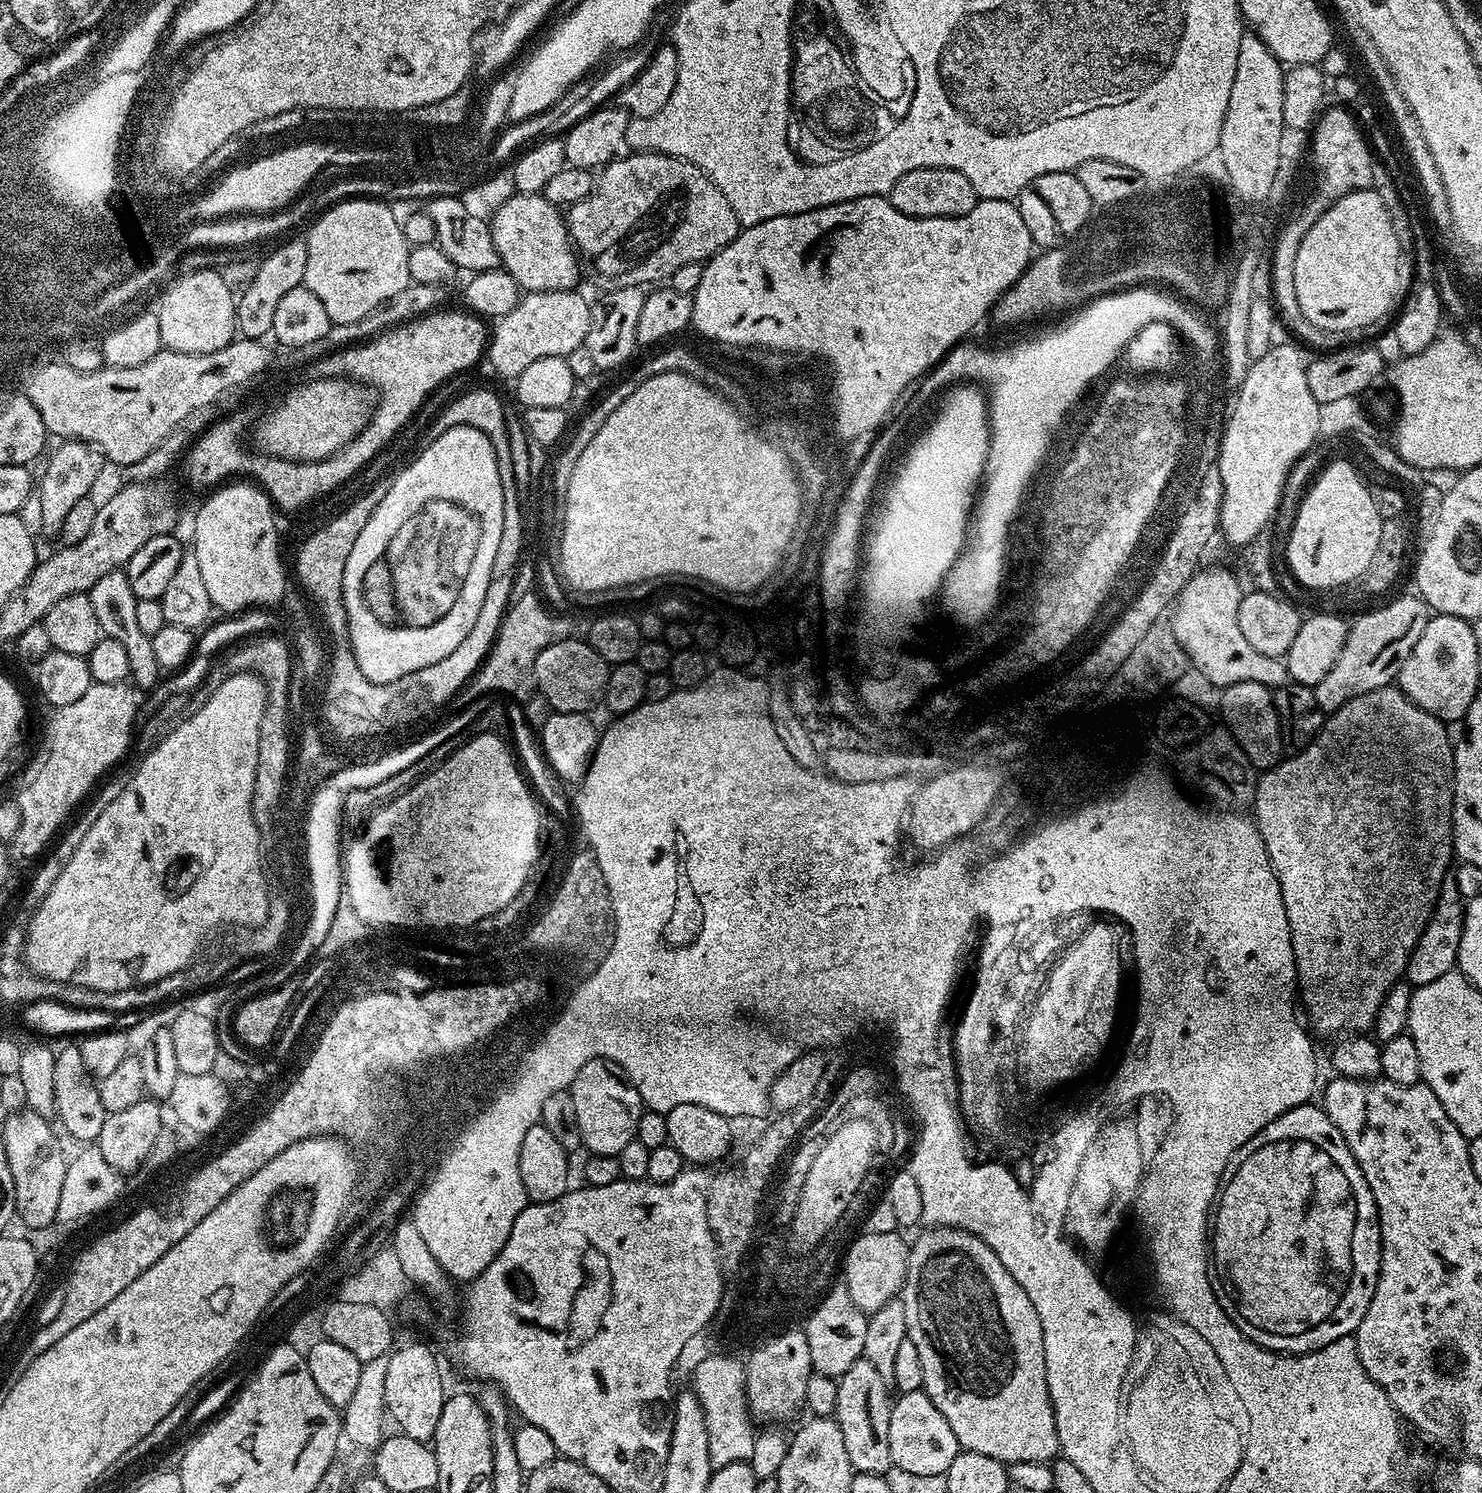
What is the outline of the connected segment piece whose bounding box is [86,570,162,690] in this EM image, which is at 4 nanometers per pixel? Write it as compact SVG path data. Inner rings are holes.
M117 570L110 574L102 574L102 578L98 578L98 582L94 582L94 586L90 586L90 590L86 594L90 598L90 606L94 606L94 614L98 617L101 633L116 639L126 649L130 662L131 683L137 689L148 690L154 687L156 679L162 676L162 671L154 656L152 637L147 636L140 629L137 621L137 598L134 590L130 590L130 578L127 571Z

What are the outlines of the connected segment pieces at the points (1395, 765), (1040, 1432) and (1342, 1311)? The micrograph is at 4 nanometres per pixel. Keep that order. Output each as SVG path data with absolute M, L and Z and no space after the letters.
M1389 686L1387 688L1379 688L1378 690L1370 690L1370 694L1362 694L1350 702L1346 702L1346 706L1342 706L1337 712L1331 713L1331 715L1325 719L1324 725L1320 727L1320 732L1307 746L1299 749L1295 754L1289 755L1292 756L1289 760L1288 757L1281 759L1276 767L1267 769L1267 771L1265 771L1256 781L1256 799L1254 801L1256 816L1254 815L1254 823L1266 848L1270 866L1278 878L1282 906L1286 906L1286 922L1290 926L1290 938L1292 939L1294 962L1296 963L1298 996L1302 1001L1303 1011L1305 1008L1305 1010L1312 1015L1313 1026L1324 1036L1332 1036L1335 1032L1344 1032L1347 1028L1353 1028L1353 1033L1364 1034L1375 1025L1376 1015L1379 1014L1380 1007L1382 1006L1388 991L1390 991L1401 977L1404 976L1404 971L1408 965L1410 954L1414 950L1414 946L1418 942L1422 930L1428 925L1428 919L1432 916L1432 908L1436 905L1436 896L1440 892L1442 882L1444 881L1445 876L1449 875L1450 868L1448 868L1448 863L1450 863L1451 860L1454 860L1454 849L1452 846L1452 753L1454 751L1454 740L1453 737L1448 737L1448 732L1444 728L1447 728L1445 721L1440 720L1434 714L1430 714L1426 710L1419 708L1405 692L1400 691L1399 687Z
M933 1228L920 1236L920 1241L911 1245L908 1254L908 1273L904 1279L902 1299L906 1310L906 1330L910 1342L918 1350L918 1358L922 1361L923 1392L942 1410L942 1418L950 1422L950 1430L954 1430L954 1438L958 1438L961 1449L965 1452L986 1454L986 1458L998 1458L1006 1466L1014 1463L1047 1464L1061 1455L1058 1442L1058 1426L1054 1418L1054 1406L1050 1402L1050 1390L1046 1382L1046 1350L1042 1342L1042 1322L1038 1322L1038 1310L1034 1310L1034 1302L1026 1298L1026 1290L1014 1282L1010 1270L998 1262L998 1254L986 1246L974 1234L963 1232L961 1228Z
M1305 1102L1300 1107L1292 1108L1289 1112L1277 1117L1270 1132L1270 1135L1276 1140L1262 1145L1261 1148L1253 1147L1243 1157L1245 1160L1239 1161L1240 1169L1236 1173L1234 1173L1235 1171L1231 1173L1232 1181L1230 1181L1230 1176L1227 1183L1223 1185L1218 1203L1214 1208L1214 1231L1210 1236L1210 1260L1214 1265L1214 1272L1218 1280L1218 1275L1220 1275L1221 1284L1220 1280L1218 1284L1220 1306L1247 1340L1251 1340L1259 1348L1266 1348L1269 1352L1277 1354L1316 1352L1320 1348L1330 1346L1338 1338L1352 1336L1356 1327L1362 1322L1362 1318L1366 1318L1370 1298L1374 1298L1374 1290L1378 1286L1380 1277L1380 1216L1376 1212L1376 1199L1346 1138L1342 1138L1338 1126L1334 1126L1334 1122L1330 1122L1323 1107L1316 1105L1315 1108L1314 1105L1315 1103Z

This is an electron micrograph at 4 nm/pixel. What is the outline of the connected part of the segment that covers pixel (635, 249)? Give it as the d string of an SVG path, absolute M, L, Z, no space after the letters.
M632 152L617 155L608 161L603 168L599 169L592 185L592 191L584 196L577 204L571 205L567 209L566 219L568 222L568 235L579 255L581 257L592 255L592 260L596 263L596 272L600 276L616 276L615 283L623 286L626 284L635 284L637 286L648 286L651 280L667 278L672 275L678 266L684 266L686 262L704 262L716 255L720 249L727 246L735 236L739 236L742 231L742 225L734 214L730 202L722 198L722 190L714 186L714 182L698 166L694 166L688 160L683 160L677 156L667 156L661 152Z

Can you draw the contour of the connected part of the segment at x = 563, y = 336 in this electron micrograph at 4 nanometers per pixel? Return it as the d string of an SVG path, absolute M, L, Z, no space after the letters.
M576 290L530 292L521 295L520 301L505 316L495 321L486 349L486 360L500 376L515 378L538 358L567 357L570 350L584 344L586 330L590 330L592 304Z

